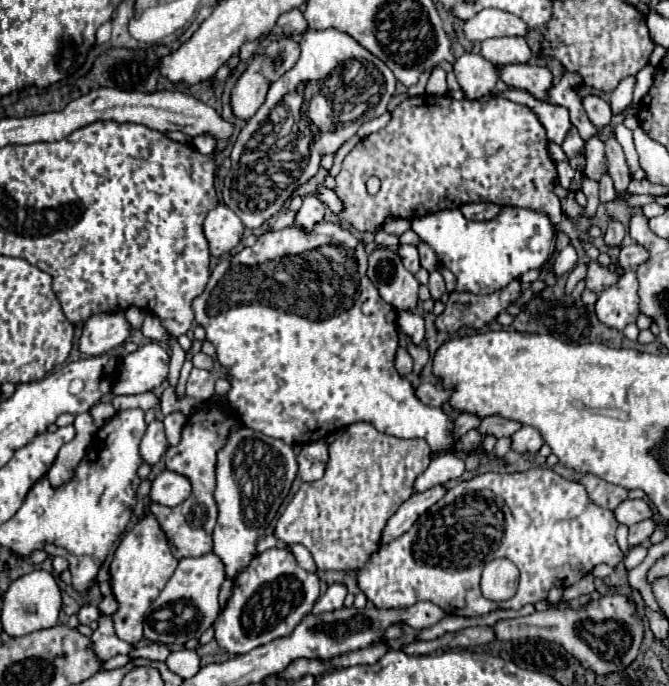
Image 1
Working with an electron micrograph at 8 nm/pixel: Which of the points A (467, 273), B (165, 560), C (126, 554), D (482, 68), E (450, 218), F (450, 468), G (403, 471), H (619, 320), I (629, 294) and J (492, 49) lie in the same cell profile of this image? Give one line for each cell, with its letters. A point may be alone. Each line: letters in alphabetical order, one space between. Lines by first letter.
A E
B C
D
F
G
H I
J

